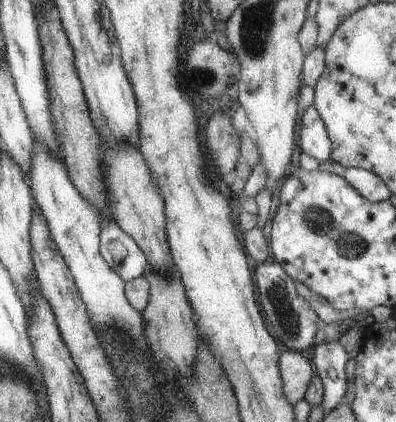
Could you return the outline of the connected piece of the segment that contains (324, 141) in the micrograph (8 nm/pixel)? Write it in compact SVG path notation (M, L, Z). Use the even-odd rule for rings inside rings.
M313 104L305 110L301 119L300 136L303 152L319 162L331 157L332 141L318 109Z

